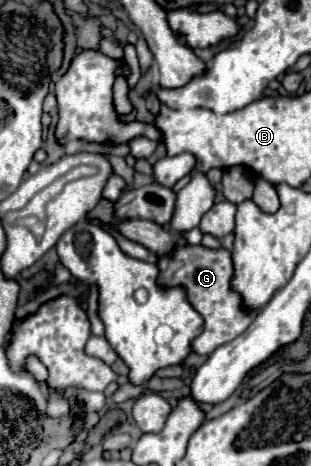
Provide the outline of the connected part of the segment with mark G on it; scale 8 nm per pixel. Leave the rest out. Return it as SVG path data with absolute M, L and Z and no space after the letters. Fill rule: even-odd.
M179 245L173 255L167 255L163 259L157 259L159 265L159 283L163 287L173 287L173 285L185 285L187 289L187 299L189 303L197 309L197 313L203 317L203 333L193 339L191 347L199 355L209 355L215 351L215 347L233 341L239 337L249 325L255 313L245 313L241 307L239 293L231 291L229 281L231 281L231 253L227 249L211 251L203 245Z

